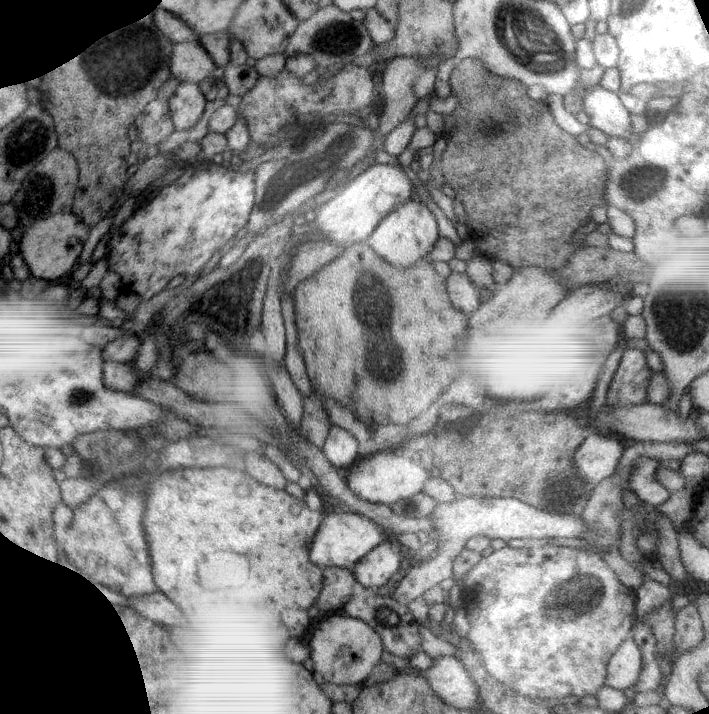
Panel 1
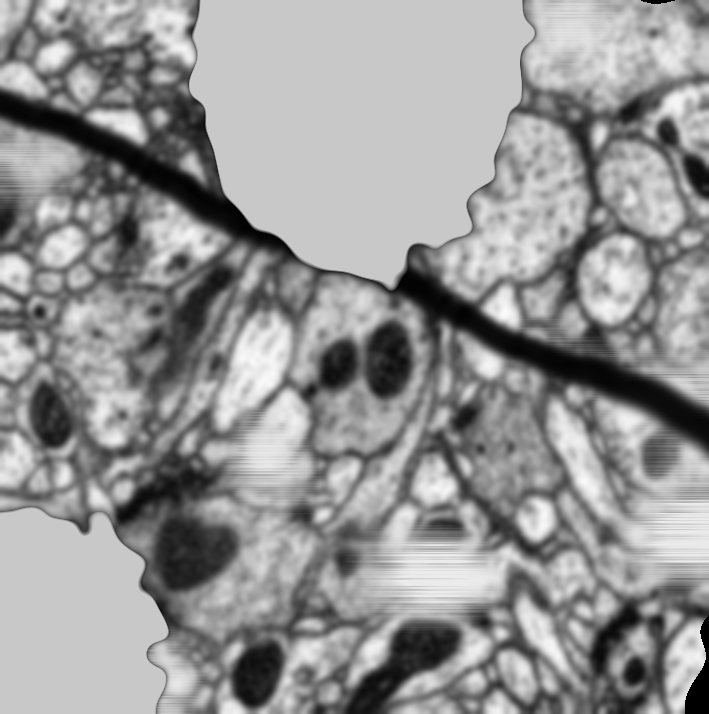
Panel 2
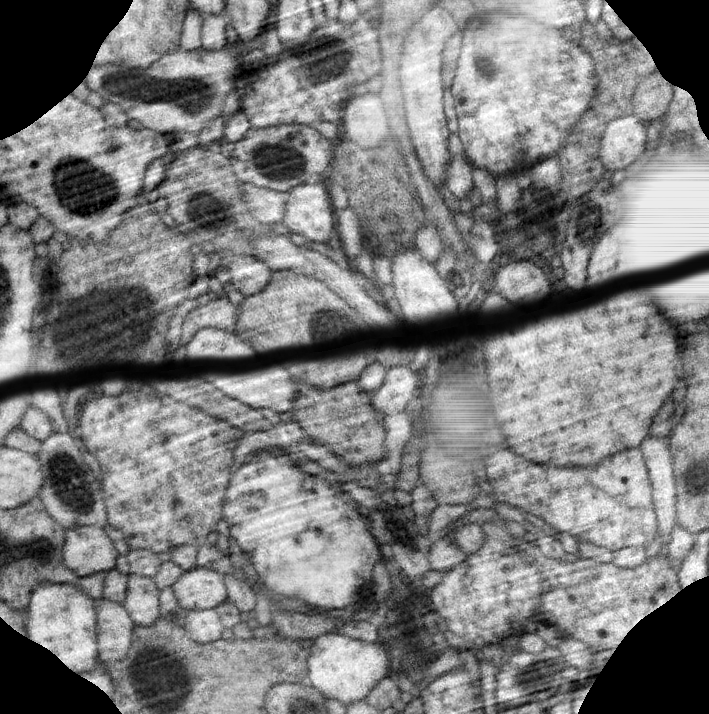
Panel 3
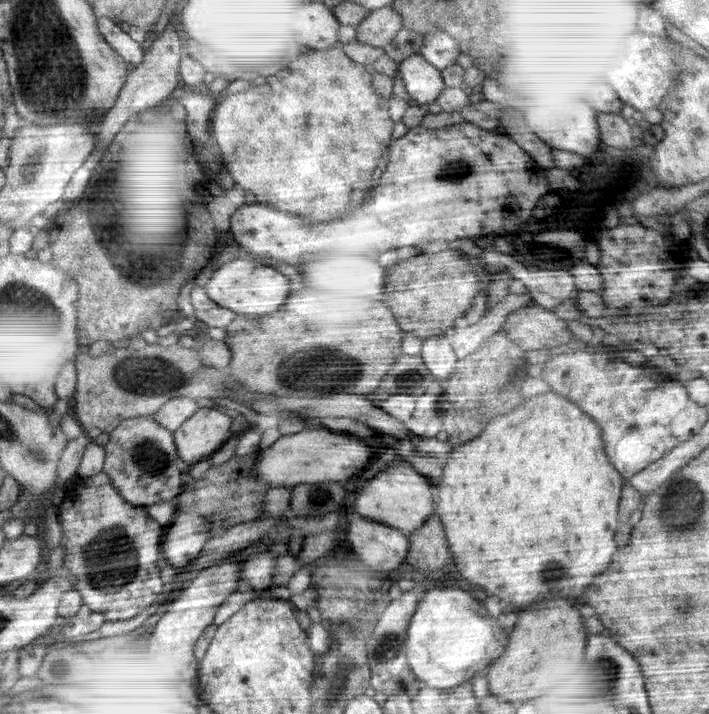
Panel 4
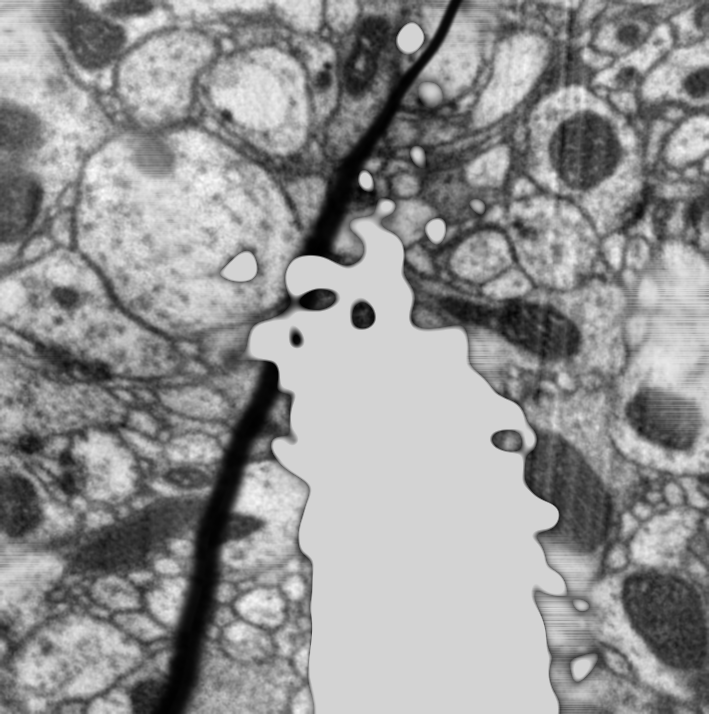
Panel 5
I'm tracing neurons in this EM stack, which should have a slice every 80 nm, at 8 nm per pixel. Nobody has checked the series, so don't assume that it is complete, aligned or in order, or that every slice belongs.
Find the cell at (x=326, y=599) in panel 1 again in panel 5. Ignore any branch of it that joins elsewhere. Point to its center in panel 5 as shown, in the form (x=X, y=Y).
(x=312, y=197)

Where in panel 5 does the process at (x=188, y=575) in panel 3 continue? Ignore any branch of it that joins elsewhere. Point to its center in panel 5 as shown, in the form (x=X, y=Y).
(x=264, y=606)

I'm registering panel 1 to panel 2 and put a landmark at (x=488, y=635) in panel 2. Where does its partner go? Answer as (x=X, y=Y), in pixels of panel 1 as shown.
(x=687, y=375)

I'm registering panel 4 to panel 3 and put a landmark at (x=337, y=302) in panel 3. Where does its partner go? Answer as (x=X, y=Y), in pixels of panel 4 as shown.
(x=278, y=388)

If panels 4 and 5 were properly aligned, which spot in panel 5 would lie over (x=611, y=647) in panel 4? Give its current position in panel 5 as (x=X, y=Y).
(x=84, y=86)

